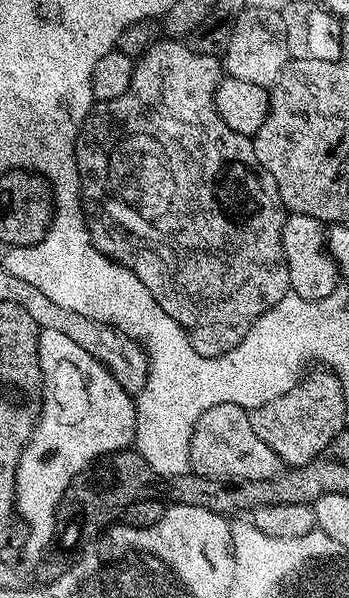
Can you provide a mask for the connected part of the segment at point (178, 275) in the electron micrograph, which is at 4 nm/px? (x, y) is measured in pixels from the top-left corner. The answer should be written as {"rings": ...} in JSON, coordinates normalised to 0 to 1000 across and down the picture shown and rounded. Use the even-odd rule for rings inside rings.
{"rings":[[[516,65],[453,67],[390,102],[384,132],[372,132],[372,145],[361,145],[361,152],[350,159],[338,159],[338,166],[315,166],[312,169],[266,174],[261,189],[241,201],[229,224],[218,229],[218,278],[229,294],[229,334],[241,346],[241,368],[252,371],[252,390],[264,395],[264,410],[281,413],[281,420],[304,425],[318,436],[332,436],[344,443],[378,450],[384,460],[395,460],[395,467],[407,467],[407,473],[418,473],[418,487],[430,487],[430,493],[441,493],[441,500],[453,500],[464,520],[476,520],[476,527],[487,527],[487,533],[499,533],[527,548],[544,574],[556,580],[556,587],[567,587],[567,594],[582,597],[633,597],[659,587],[670,587],[670,580],[682,580],[682,574],[693,574],[693,567],[711,564],[716,547],[728,547],[728,540],[745,535],[762,520],[774,520],[774,513],[785,513],[785,507],[797,507],[831,487],[831,460],[819,446],[819,426],[808,420],[808,380],[814,378],[814,365],[819,361],[808,326],[797,326],[797,306],[785,306],[785,293],[759,289],[756,281],[739,273],[739,259],[728,259],[722,231],[682,226],[682,219],[659,219],[659,212],[648,212],[648,206],[636,206],[613,172],[613,159],[619,157],[619,147],[633,127],[636,102],[628,94],[605,95],[587,89],[556,85],[547,74],[530,72]]]}

